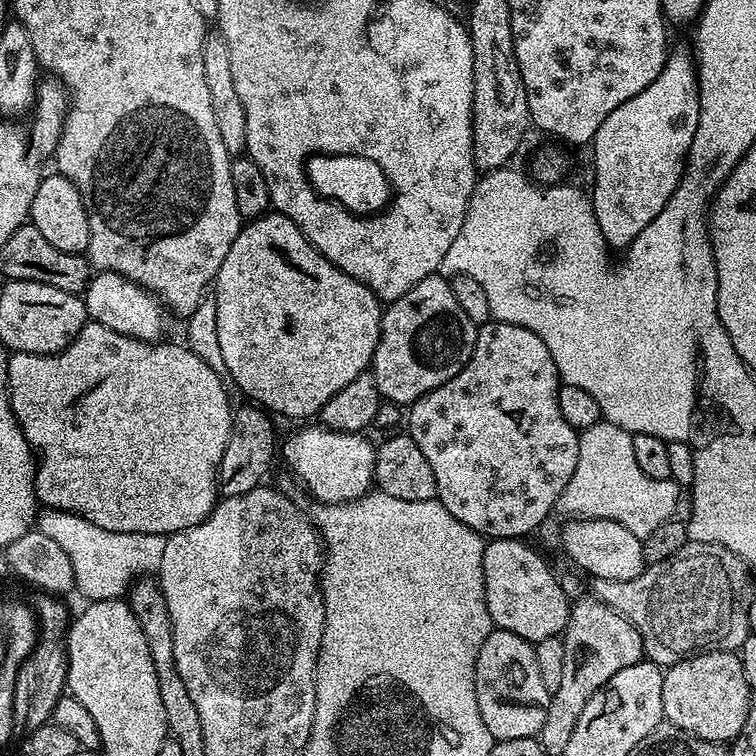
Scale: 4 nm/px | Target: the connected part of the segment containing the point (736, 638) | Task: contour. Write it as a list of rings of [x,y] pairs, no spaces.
[[[689,542],[674,554],[674,558],[647,565],[644,572],[638,574],[638,578],[630,578],[630,582],[593,579],[590,592],[636,627],[647,659],[661,666],[671,666],[697,652],[736,652],[743,649],[750,634],[748,607],[754,599],[752,580],[748,575],[750,569],[741,556],[735,556],[717,544]]]

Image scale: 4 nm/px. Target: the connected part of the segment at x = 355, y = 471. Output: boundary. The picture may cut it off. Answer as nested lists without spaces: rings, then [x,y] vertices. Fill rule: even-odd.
[[[323,426],[304,428],[288,441],[283,441],[282,456],[288,459],[292,472],[308,487],[310,495],[320,504],[344,504],[347,500],[358,500],[367,496],[374,484],[376,474],[376,448],[367,440],[367,435],[358,432],[335,432]]]

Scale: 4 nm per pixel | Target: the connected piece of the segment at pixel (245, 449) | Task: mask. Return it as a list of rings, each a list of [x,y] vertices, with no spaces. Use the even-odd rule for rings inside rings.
[[[244,402],[232,414],[230,438],[226,438],[226,450],[222,454],[222,462],[216,471],[216,490],[221,497],[246,494],[246,490],[254,490],[265,483],[264,475],[272,468],[272,459],[278,456],[278,440],[276,444],[276,428],[272,425],[273,417],[255,402]]]

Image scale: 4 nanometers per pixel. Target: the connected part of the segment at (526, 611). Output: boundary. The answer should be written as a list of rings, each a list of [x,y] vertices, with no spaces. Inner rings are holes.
[[[489,539],[484,545],[484,585],[486,586],[486,606],[490,610],[490,618],[496,628],[506,630],[510,634],[518,634],[518,638],[528,640],[535,646],[542,638],[554,638],[563,633],[570,618],[572,604],[564,593],[562,585],[556,581],[552,568],[523,539],[494,540]]]

